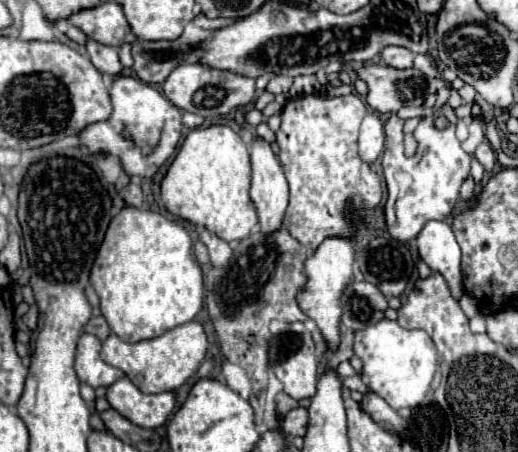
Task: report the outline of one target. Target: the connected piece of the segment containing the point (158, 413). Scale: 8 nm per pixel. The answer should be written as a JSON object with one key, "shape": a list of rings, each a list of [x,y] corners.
{"shape":[[[122,377],[108,387],[106,399],[120,415],[146,429],[164,425],[176,405],[176,395],[172,391],[146,395],[128,377]]]}

